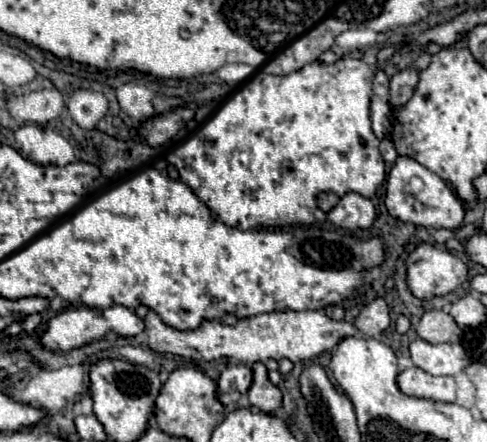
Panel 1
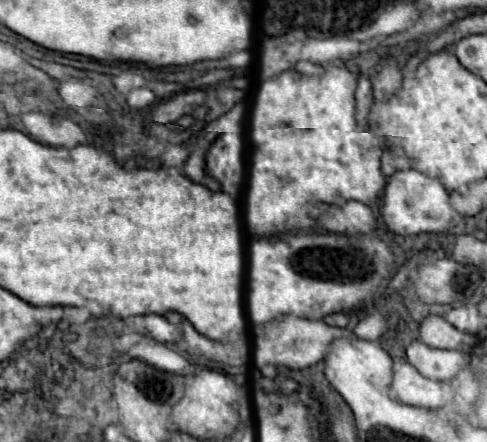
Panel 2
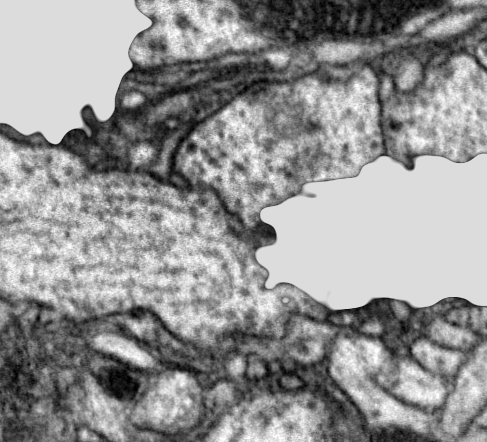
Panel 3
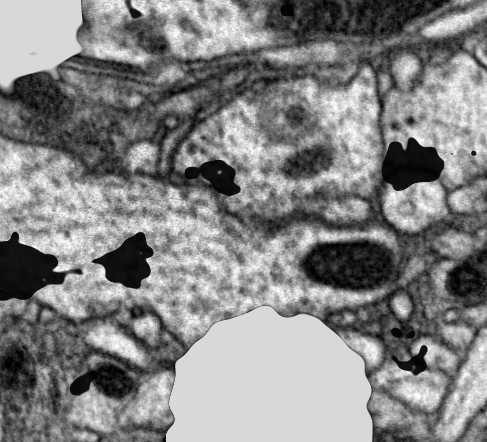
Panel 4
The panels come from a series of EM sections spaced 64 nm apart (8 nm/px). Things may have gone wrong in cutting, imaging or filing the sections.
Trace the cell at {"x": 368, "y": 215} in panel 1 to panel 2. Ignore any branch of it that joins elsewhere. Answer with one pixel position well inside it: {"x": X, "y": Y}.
{"x": 352, "y": 218}

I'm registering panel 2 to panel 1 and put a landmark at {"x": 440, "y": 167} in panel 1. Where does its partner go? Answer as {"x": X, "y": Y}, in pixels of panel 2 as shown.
{"x": 442, "y": 175}

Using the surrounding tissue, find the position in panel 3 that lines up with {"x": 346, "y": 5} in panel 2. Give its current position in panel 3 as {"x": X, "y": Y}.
{"x": 371, "y": 6}

